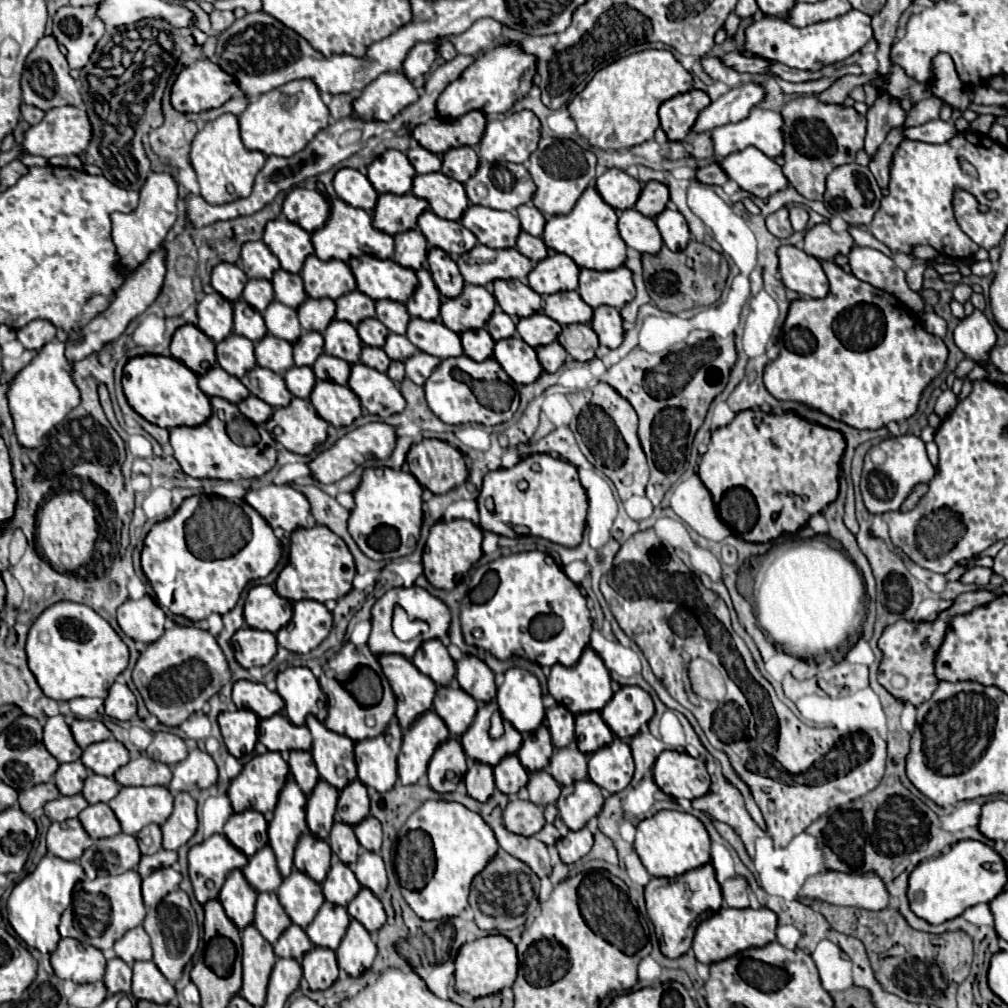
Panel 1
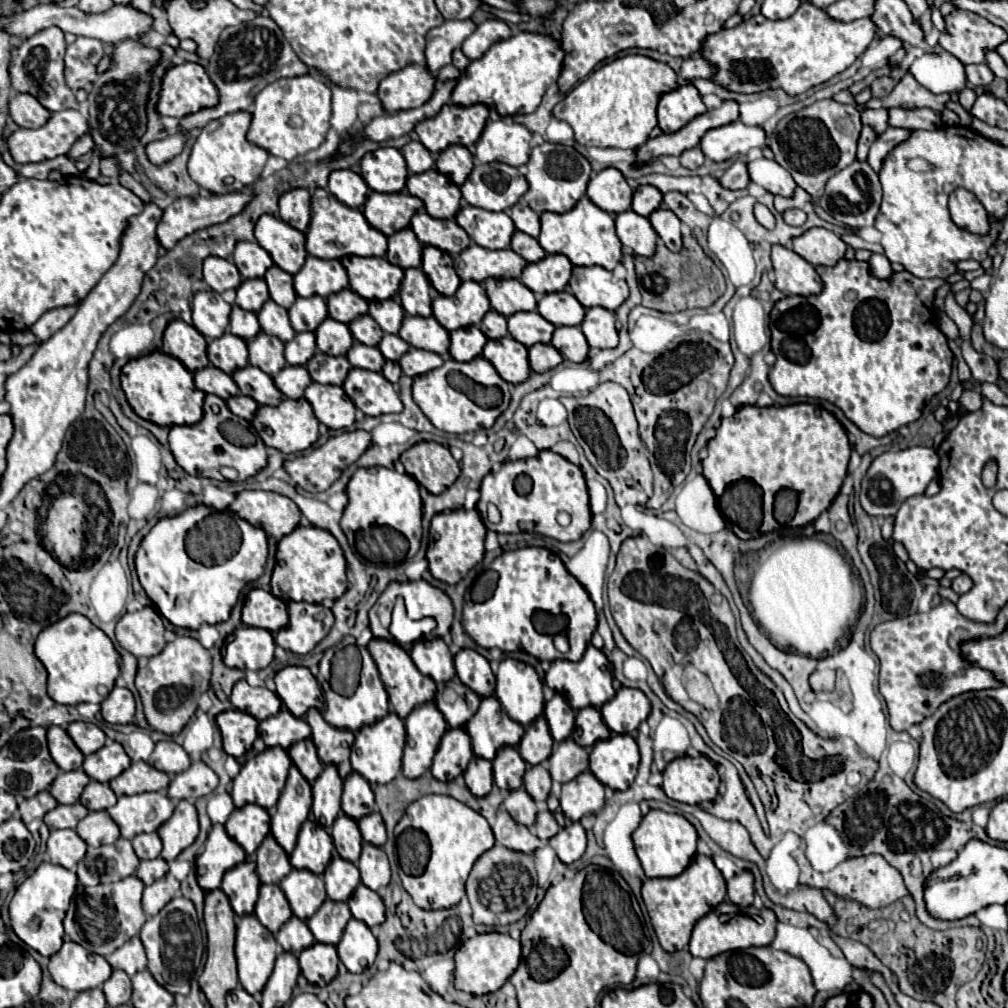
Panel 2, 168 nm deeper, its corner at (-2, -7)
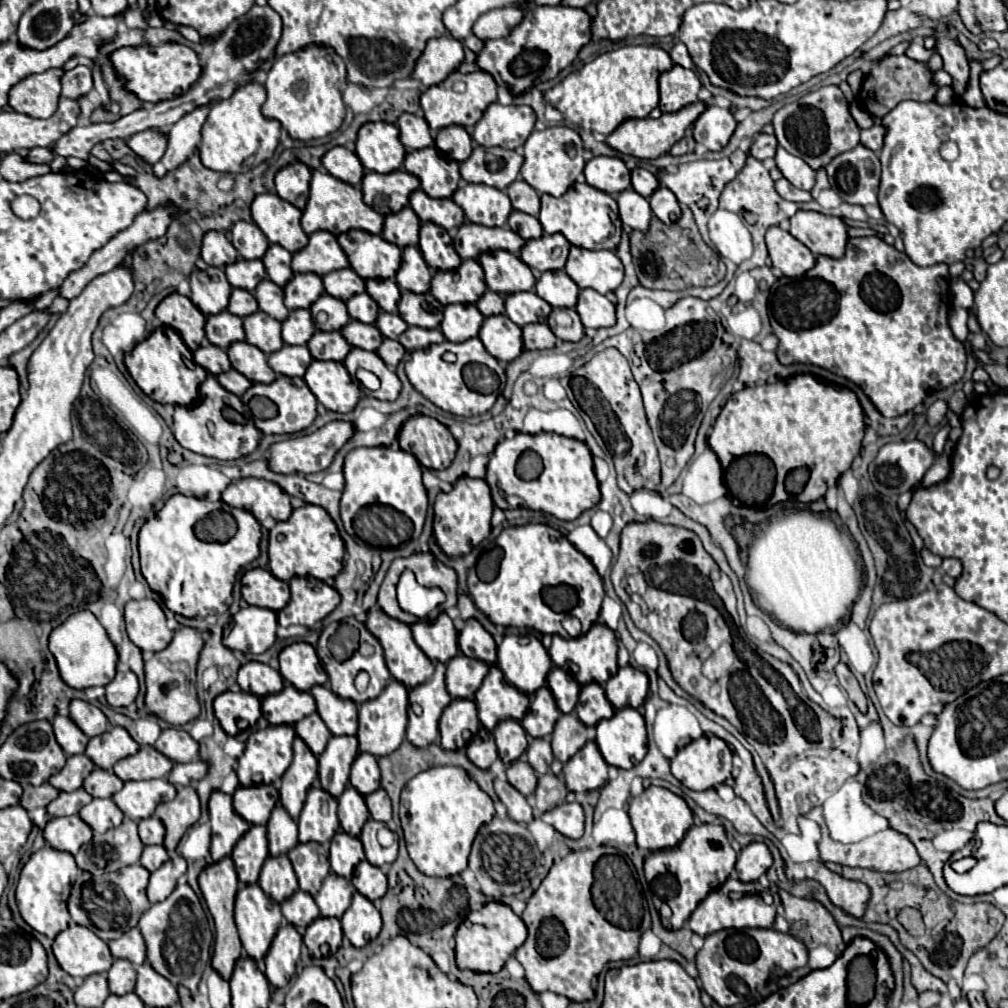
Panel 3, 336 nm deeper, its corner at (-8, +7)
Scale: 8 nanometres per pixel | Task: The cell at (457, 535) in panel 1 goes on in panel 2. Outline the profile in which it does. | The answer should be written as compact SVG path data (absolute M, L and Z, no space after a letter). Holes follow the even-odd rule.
M460 508L460 510L436 514L432 518L430 544L426 552L430 574L436 580L446 582L450 586L458 584L484 558L484 536L486 536L486 526L482 524L476 510Z

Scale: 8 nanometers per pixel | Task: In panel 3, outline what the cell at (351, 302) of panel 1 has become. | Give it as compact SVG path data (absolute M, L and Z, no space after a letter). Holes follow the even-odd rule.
M340 268L340 270L328 272L326 276L322 276L322 282L324 282L326 294L340 300L348 300L350 296L362 294L366 290L366 282L352 268Z

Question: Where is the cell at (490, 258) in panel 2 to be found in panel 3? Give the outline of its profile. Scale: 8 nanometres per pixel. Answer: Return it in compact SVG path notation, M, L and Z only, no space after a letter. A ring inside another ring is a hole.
M468 220L458 226L454 238L454 248L462 260L478 258L482 252L488 250L508 250L512 254L518 254L522 246L524 240L510 228L486 228Z

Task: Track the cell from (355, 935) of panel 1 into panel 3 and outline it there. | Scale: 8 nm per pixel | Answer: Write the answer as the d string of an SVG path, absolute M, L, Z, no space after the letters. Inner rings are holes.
M354 892L352 904L342 914L340 924L342 924L344 936L356 948L362 948L366 942L378 936L382 928L382 918L380 918L380 912L374 908L374 904L366 896Z

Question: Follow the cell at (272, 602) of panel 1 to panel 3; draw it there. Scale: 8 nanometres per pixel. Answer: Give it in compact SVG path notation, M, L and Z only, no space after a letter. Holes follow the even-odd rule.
M252 568L242 576L242 598L248 604L282 610L290 600L288 582L278 580L264 568Z

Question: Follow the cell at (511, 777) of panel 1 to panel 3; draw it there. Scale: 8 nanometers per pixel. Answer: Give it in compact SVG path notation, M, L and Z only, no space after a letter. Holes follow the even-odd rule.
M512 718L500 720L494 728L494 736L496 736L498 754L504 762L518 760L520 754L528 748L528 734L526 730L522 730L518 720Z

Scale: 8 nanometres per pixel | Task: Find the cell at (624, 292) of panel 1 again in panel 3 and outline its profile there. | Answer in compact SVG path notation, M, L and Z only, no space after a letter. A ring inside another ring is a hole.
M572 246L564 270L580 288L594 288L600 294L614 292L624 278L624 266L612 250L582 250L578 246Z

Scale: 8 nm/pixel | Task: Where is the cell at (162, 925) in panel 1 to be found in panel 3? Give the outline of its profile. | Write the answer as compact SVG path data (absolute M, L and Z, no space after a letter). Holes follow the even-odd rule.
M186 876L178 880L178 886L166 900L152 904L150 910L142 914L138 930L142 932L146 942L146 960L150 962L150 966L158 974L168 978L174 986L182 984L192 994L196 994L202 972L210 962L212 932L208 926L208 918L202 910L202 904L194 890L188 886Z

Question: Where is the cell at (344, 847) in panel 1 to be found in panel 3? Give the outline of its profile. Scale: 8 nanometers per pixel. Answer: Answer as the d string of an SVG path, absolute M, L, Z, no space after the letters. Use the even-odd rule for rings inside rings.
M348 786L338 798L338 820L340 820L342 830L348 832L350 836L358 836L368 816L370 812L366 810L364 796L358 794L354 786Z

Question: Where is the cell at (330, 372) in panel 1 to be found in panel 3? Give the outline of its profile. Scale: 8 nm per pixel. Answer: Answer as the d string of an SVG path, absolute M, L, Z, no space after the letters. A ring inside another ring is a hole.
M314 332L308 340L308 350L316 360L334 360L342 362L352 346L342 338L340 332Z

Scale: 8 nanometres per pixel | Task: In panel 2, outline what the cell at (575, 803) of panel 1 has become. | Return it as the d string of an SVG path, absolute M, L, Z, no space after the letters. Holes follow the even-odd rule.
M584 772L562 786L560 806L568 820L578 822L582 816L594 814L604 806L604 786L596 780L596 776Z

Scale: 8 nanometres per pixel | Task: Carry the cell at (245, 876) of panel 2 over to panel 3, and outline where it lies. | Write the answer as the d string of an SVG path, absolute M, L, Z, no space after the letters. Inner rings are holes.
M260 824L250 826L250 830L236 842L232 850L232 860L240 882L256 884L264 860L270 856L266 828Z

